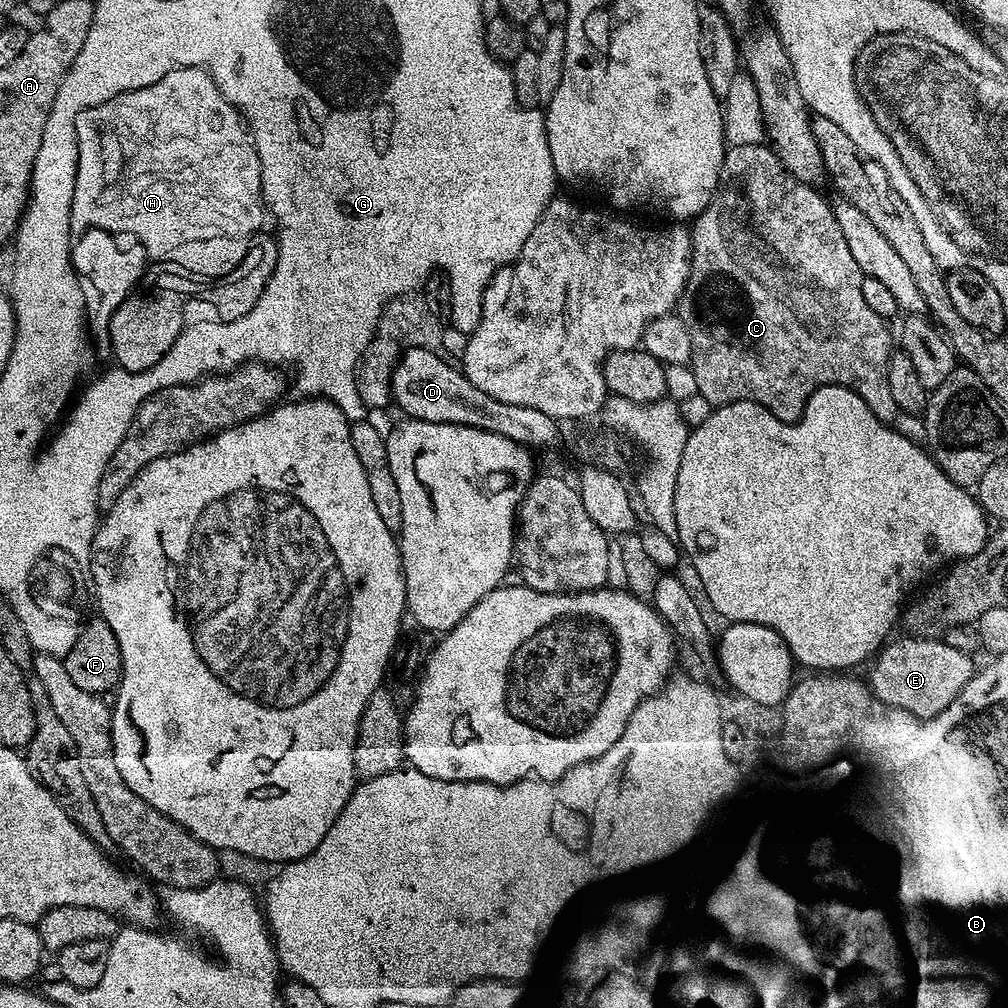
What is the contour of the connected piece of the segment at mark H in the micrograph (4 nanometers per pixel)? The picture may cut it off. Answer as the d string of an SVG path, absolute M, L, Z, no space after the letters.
M173 68L167 72L162 79L154 82L145 88L139 88L133 92L121 92L113 100L107 100L104 104L99 104L96 108L87 108L78 114L76 119L76 138L78 140L78 170L76 171L76 181L74 182L74 202L71 206L70 218L77 229L82 225L104 225L104 228L128 229L140 236L147 253L165 253L171 245L180 244L181 241L195 239L196 237L196 216L202 210L202 196L204 198L220 198L220 194L230 194L234 184L240 180L240 188L236 198L230 202L234 210L239 210L241 215L246 216L253 210L263 211L265 209L264 196L261 194L262 178L260 177L260 163L256 148L252 144L252 137L248 135L248 129L240 111L218 90L218 86L213 82L211 76L203 68Z

